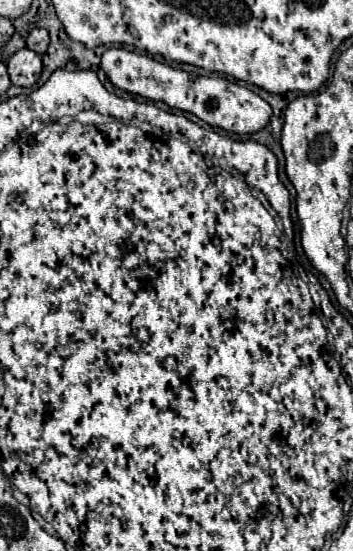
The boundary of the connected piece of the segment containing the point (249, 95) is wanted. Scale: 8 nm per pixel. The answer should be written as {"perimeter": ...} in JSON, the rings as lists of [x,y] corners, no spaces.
{"perimeter":[[[112,47],[102,55],[102,71],[110,79],[110,83],[126,93],[142,95],[152,101],[162,101],[172,109],[188,111],[212,127],[222,127],[232,133],[256,133],[270,123],[272,107],[254,91],[244,85],[232,83],[222,77],[202,77],[190,75],[180,69],[172,69],[160,61],[154,61],[146,55],[138,55],[134,51]]]}

